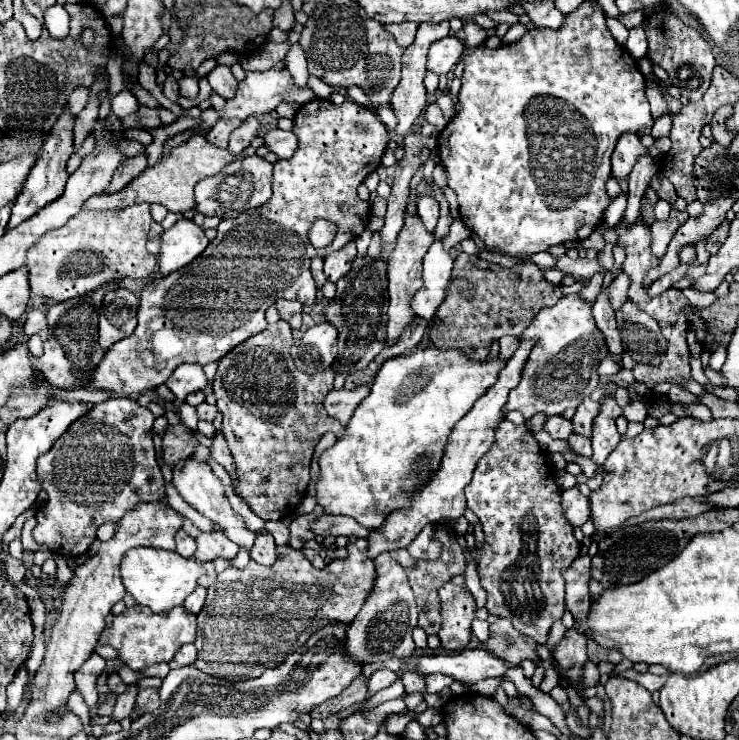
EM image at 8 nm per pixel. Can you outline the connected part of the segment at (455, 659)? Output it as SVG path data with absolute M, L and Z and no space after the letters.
M462 649L456 653L424 655L414 663L414 671L422 673L444 673L462 683L476 683L486 677L502 679L508 671L508 663L486 649Z

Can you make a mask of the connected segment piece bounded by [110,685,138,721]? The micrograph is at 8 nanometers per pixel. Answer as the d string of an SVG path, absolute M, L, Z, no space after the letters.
M130 685L126 693L118 695L116 699L116 705L114 705L114 713L112 713L112 721L122 721L124 717L128 717L134 709L134 699L136 699L136 693L138 693L138 687L136 685Z

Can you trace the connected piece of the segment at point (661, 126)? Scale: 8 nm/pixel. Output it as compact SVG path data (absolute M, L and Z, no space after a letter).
M662 117L662 119L656 119L654 127L652 127L652 137L654 139L660 139L660 137L666 137L670 133L670 127L672 127L672 121L670 117Z

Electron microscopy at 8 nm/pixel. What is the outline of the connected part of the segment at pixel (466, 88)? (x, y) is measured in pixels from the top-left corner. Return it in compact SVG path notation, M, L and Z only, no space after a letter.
M584 1L574 13L566 15L562 29L558 31L542 27L530 29L520 41L512 45L500 45L496 49L480 45L470 53L466 53L462 57L462 63L464 63L464 75L462 75L462 89L458 95L462 109L454 115L454 119L446 125L446 129L438 137L438 157L448 175L448 187L458 195L460 217L464 219L462 223L488 247L500 249L506 255L522 255L528 259L538 251L546 251L552 245L586 239L602 221L604 209L610 205L610 199L606 195L606 181L612 177L610 157L618 137L626 131L638 131L642 125L654 123L650 115L650 103L644 95L646 79L640 73L638 63L630 57L630 53L624 47L620 47L610 35L606 27L606 15L600 9L600 5L594 1Z

